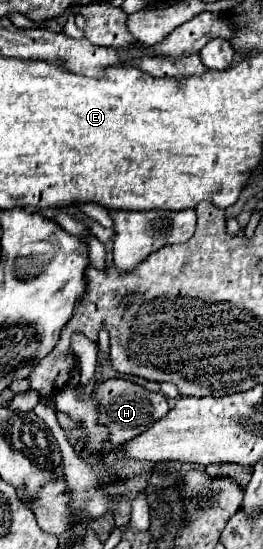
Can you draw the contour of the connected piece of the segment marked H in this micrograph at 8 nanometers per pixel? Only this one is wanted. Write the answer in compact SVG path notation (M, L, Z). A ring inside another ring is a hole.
M108 379L96 389L96 395L100 399L100 421L110 429L110 443L126 443L138 437L170 411L162 393L152 393L128 379Z

